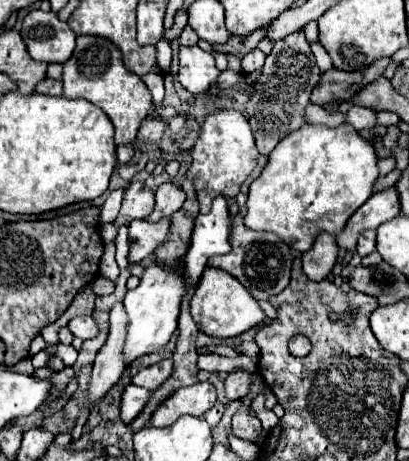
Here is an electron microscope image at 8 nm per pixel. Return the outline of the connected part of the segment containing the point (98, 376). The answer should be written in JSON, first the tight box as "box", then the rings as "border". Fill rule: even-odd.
{"box":[87,302,125,408],"border":[[[117,302],[111,308],[111,330],[109,338],[103,344],[103,348],[97,352],[89,390],[87,390],[87,408],[97,408],[99,400],[105,398],[105,394],[121,380],[125,370],[125,360],[121,358],[121,346],[125,338],[125,308],[123,302]]]}

